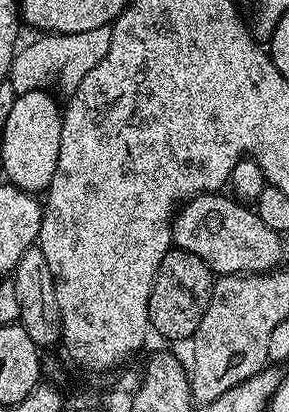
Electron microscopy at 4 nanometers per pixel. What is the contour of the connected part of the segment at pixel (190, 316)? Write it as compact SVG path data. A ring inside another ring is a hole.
M173 247L163 255L149 296L149 323L152 332L169 341L192 338L213 290L214 274L195 254Z

